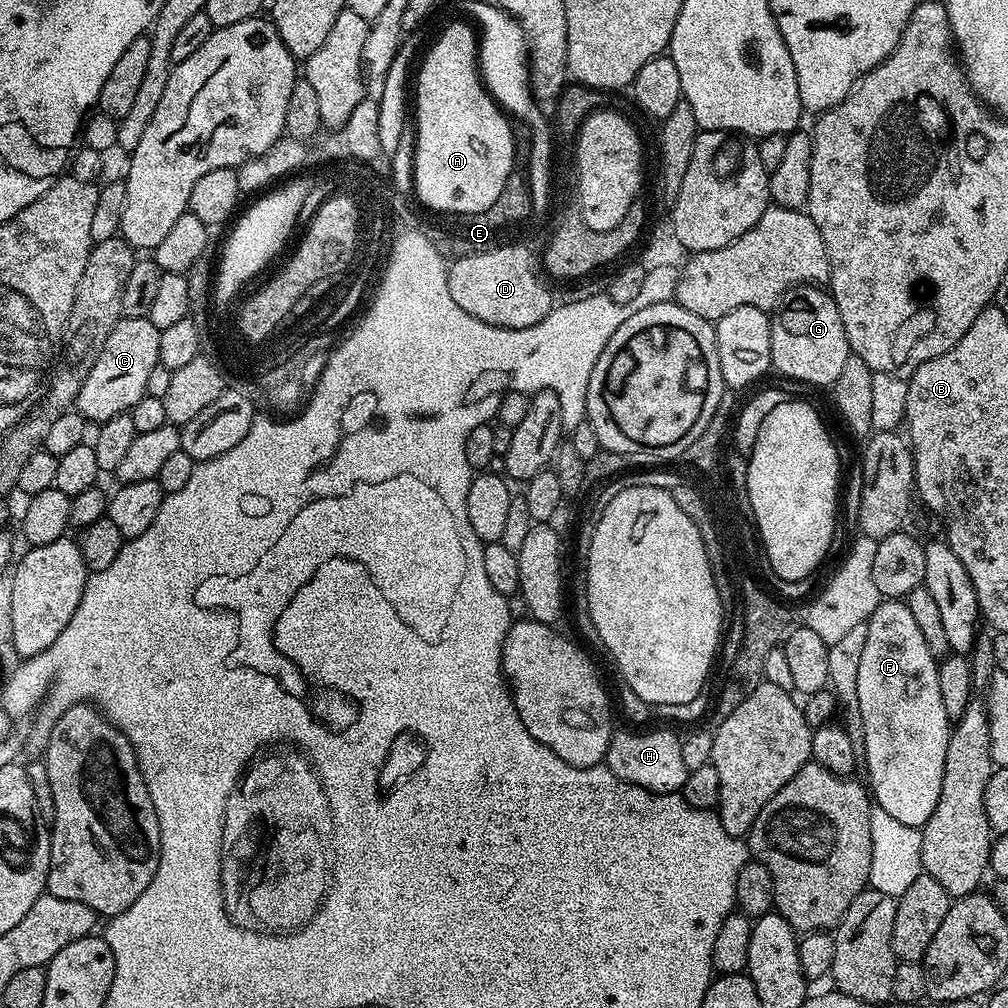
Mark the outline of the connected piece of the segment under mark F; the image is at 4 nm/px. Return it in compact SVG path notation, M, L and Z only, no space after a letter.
M881 599L878 607L872 611L872 617L866 621L863 632L864 645L860 648L860 661L856 664L856 704L854 704L854 708L855 711L862 714L862 730L864 731L862 764L863 767L864 764L868 767L869 781L867 780L867 783L870 785L870 795L875 807L886 810L886 814L890 814L890 818L903 822L906 826L923 829L930 814L934 814L934 806L938 806L938 794L942 794L942 774L946 766L946 746L950 731L946 706L942 706L942 690L938 690L938 660L937 657L930 654L930 646L926 646L926 638L922 638L922 629L918 627L914 614L910 614L910 606L903 599Z

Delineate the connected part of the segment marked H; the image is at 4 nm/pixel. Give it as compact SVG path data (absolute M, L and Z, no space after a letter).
M613 731L606 767L618 778L651 792L680 792L689 774L686 762L682 762L680 742L681 737L672 732Z

